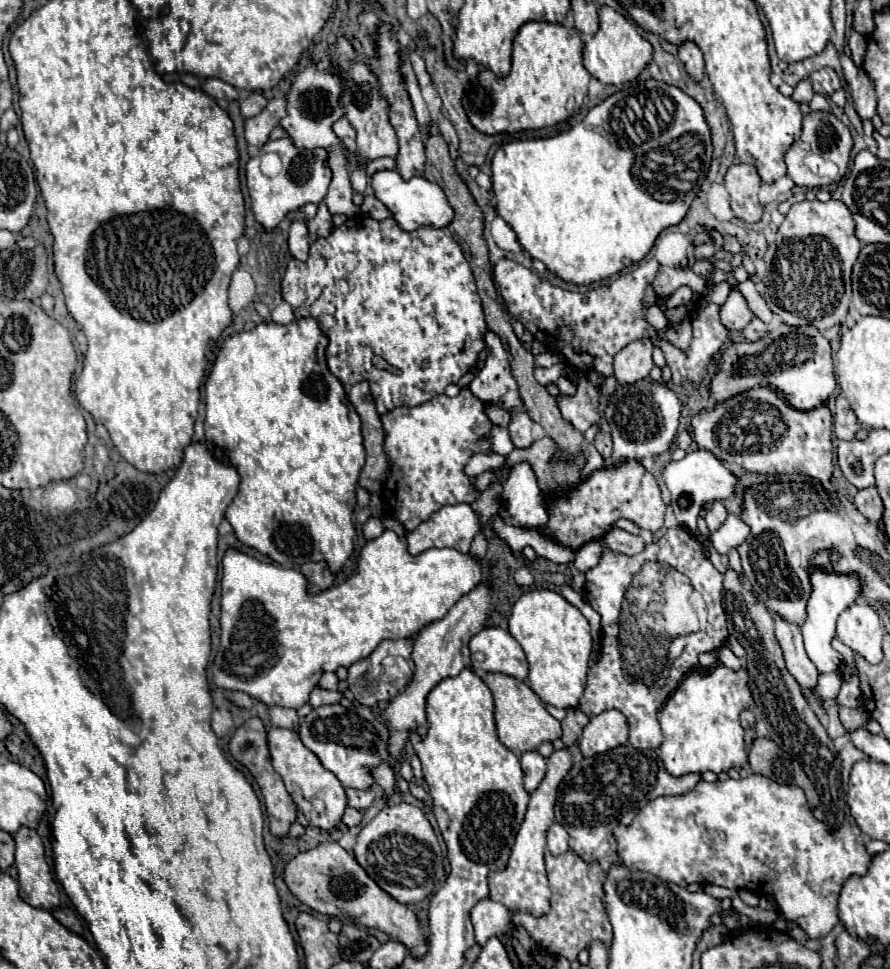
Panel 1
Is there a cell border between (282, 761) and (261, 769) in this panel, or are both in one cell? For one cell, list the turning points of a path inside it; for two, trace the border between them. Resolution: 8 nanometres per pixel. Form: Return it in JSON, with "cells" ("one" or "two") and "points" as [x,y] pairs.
{"cells":"two","points":[[269,728],[268,745],[270,755],[272,755],[273,768],[283,779],[287,792],[289,792],[293,802],[297,805],[298,811]]}

